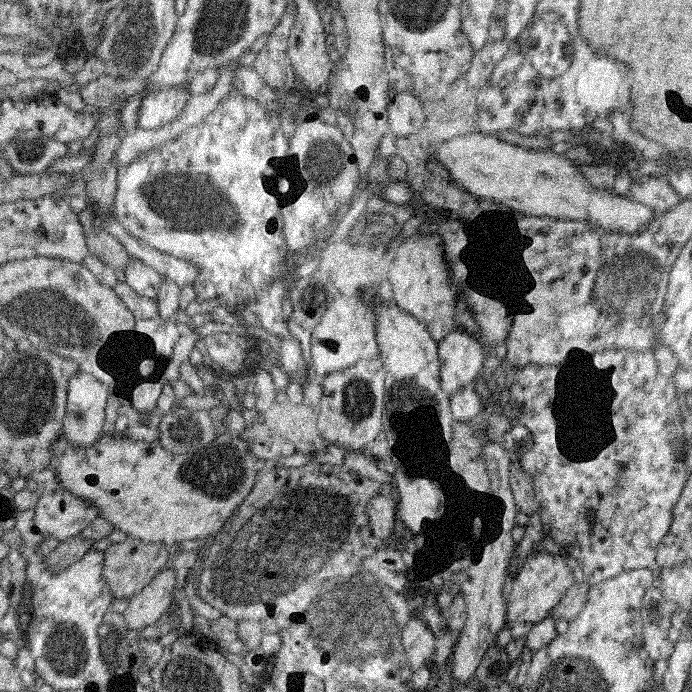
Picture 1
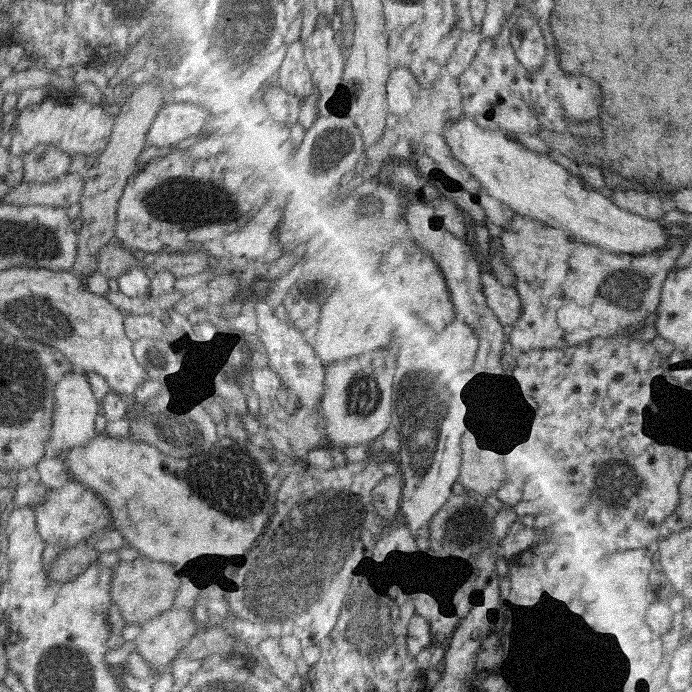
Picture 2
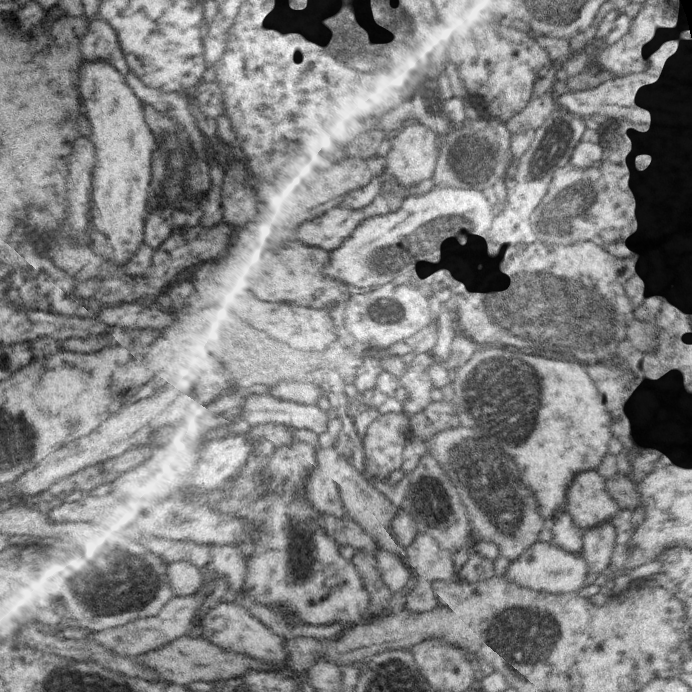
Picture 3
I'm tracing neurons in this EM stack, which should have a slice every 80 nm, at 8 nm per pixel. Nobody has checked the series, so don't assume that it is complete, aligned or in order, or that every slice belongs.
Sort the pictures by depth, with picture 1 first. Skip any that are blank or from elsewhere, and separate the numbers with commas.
1, 2, 3

